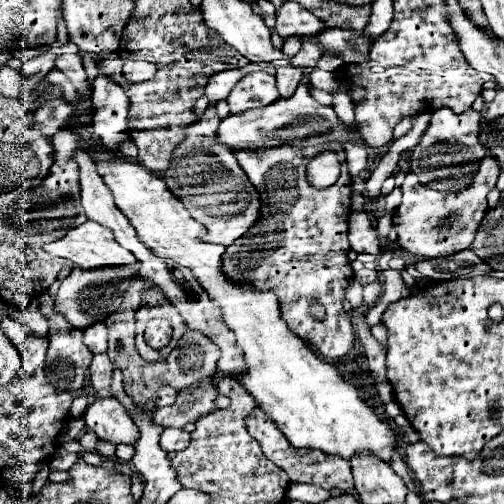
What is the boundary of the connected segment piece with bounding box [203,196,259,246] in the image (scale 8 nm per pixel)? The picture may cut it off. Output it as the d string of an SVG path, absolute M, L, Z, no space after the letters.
M255 196L247 210L237 214L237 216L219 216L219 218L207 218L203 222L205 230L207 230L207 236L203 238L205 242L211 242L211 244L233 244L239 236L243 236L253 224L255 220L259 218L259 198Z

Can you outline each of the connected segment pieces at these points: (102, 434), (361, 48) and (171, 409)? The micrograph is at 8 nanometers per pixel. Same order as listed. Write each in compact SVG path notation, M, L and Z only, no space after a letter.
M97 398L83 416L85 426L105 442L111 444L135 444L139 440L139 428L127 414L117 398Z
M323 28L323 32L319 32L317 42L323 50L337 52L347 64L363 64L363 60L367 60L367 52L371 46L371 40L363 38L361 32L343 32L339 28Z
M187 388L179 392L179 400L173 406L157 408L153 424L163 428L183 428L189 422L197 422L207 412L215 410L215 388Z

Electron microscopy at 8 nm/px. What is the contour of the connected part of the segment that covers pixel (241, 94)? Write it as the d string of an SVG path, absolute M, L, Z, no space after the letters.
M251 72L237 82L227 102L231 114L241 114L251 108L261 108L279 100L279 92L275 86L275 76L267 72Z

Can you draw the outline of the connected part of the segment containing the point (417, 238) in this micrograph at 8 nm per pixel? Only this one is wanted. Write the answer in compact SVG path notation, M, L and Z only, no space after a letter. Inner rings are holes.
M491 156L481 160L481 168L475 174L475 182L459 192L459 194L447 194L443 198L443 192L431 190L425 184L419 184L415 180L415 174L409 172L405 176L405 182L401 186L403 190L403 202L393 214L393 228L399 236L399 246L415 256L429 258L429 256L451 256L457 254L473 242L473 236L487 212L487 194L495 188L499 176L499 164L497 160L491 160ZM437 222L449 222L447 226L439 226Z

